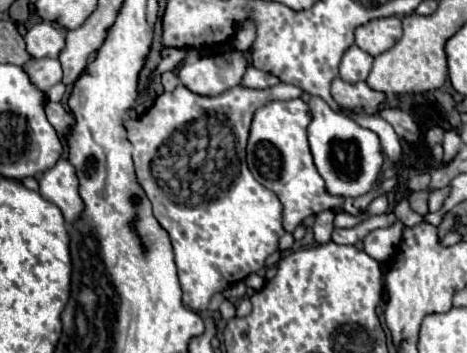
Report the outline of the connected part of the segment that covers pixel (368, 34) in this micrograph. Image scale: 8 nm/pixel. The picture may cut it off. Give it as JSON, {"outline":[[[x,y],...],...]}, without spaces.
{"outline":[[[399,16],[375,18],[359,28],[355,28],[355,44],[371,56],[379,56],[389,50],[403,34],[403,24]]]}

